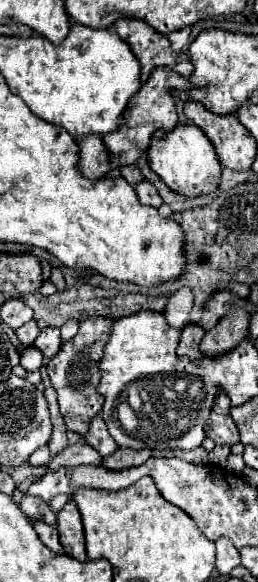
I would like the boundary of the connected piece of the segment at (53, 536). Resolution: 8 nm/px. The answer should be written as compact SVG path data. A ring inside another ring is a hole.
M33 522L33 528L37 532L37 536L41 538L41 542L51 548L57 554L63 554L63 546L59 544L59 536L57 536L57 528L51 524L43 524L43 522Z

